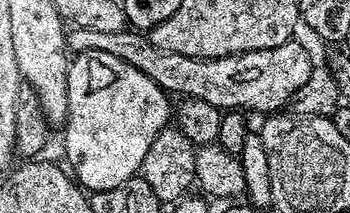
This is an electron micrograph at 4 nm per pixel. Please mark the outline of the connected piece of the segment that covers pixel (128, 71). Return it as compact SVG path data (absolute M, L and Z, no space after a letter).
M82 51L72 56L67 77L67 101L69 116L63 124L65 155L76 182L89 193L115 189L115 185L123 185L123 181L134 178L141 170L143 157L147 157L147 149L151 149L151 141L155 141L162 129L171 123L170 96L155 85L147 73L139 73L135 65L119 61L119 57L111 57L111 53Z

